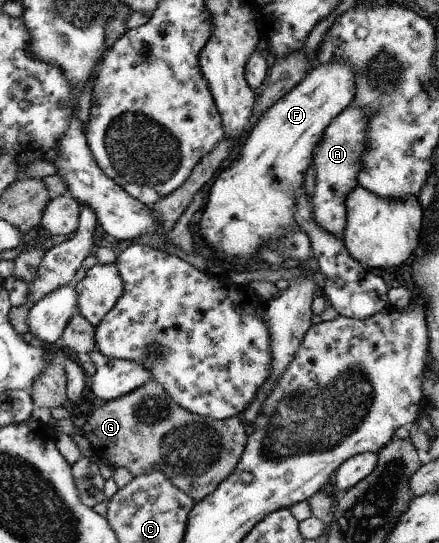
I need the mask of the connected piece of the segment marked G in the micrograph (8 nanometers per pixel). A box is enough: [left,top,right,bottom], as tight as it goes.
[80,380,249,502]

